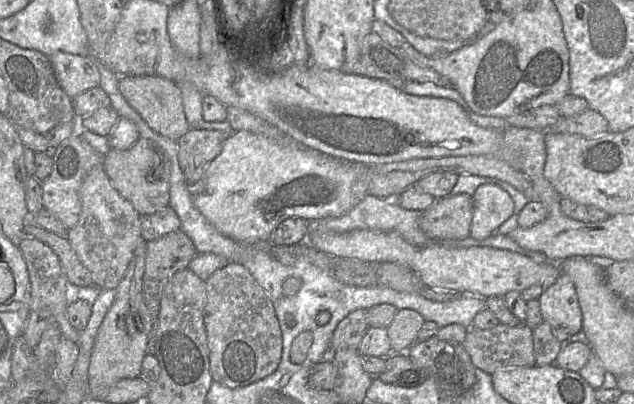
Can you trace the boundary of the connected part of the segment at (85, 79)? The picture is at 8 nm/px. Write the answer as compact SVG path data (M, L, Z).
M57 51L49 58L58 83L70 98L99 86L100 73L93 57Z

